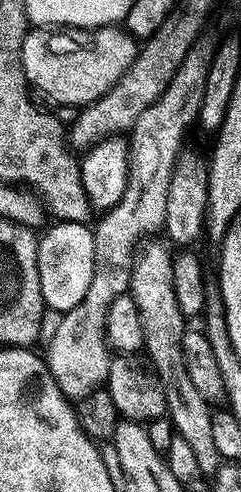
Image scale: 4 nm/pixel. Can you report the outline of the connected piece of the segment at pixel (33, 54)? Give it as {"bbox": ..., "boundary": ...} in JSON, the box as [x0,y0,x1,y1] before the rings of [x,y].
{"bbox":[21,26,140,106],"boundary":[[[108,26],[105,28],[76,28],[74,30],[31,30],[28,31],[23,49],[21,62],[25,66],[27,83],[36,93],[44,92],[51,100],[56,100],[63,106],[86,106],[101,98],[108,90],[123,77],[133,66],[135,55],[139,53],[140,45],[136,38],[127,32],[123,26]]]}

